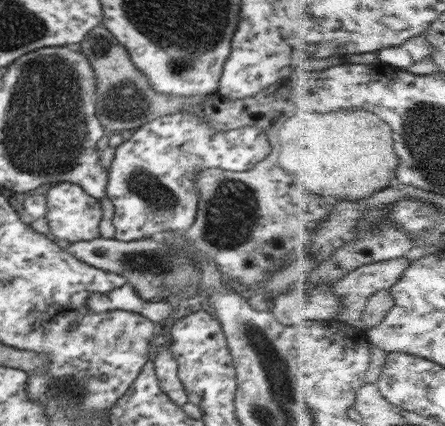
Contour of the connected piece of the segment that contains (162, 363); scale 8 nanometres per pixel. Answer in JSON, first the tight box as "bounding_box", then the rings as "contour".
{"bounding_box":[152,347,188,407],"contour":[[[162,347],[152,357],[161,390],[177,406],[182,407],[187,404],[188,398],[183,383],[179,380],[177,361],[174,356],[168,351],[167,347]]]}

